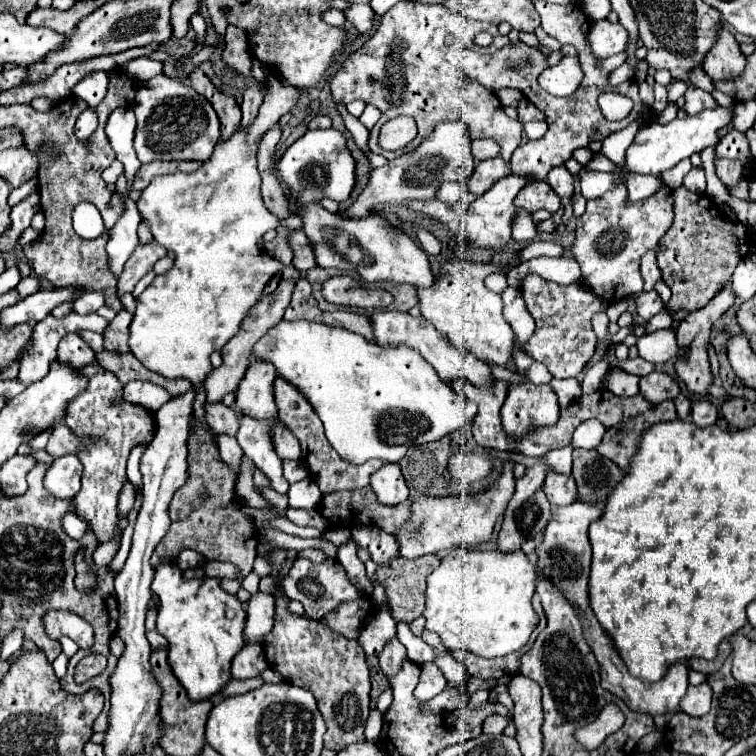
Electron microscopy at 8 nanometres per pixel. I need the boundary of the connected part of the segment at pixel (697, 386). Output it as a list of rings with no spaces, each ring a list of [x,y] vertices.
[[[726,285],[706,307],[698,309],[698,311],[692,311],[688,317],[684,317],[680,321],[680,325],[676,327],[676,343],[680,345],[680,349],[684,349],[684,357],[678,357],[678,361],[674,363],[674,369],[676,369],[676,375],[686,383],[688,391],[692,393],[708,393],[708,385],[714,383],[714,377],[712,377],[712,371],[710,371],[710,363],[708,363],[708,335],[710,335],[710,329],[712,329],[712,323],[728,309],[732,307],[736,301],[734,297],[734,291],[730,285]]]

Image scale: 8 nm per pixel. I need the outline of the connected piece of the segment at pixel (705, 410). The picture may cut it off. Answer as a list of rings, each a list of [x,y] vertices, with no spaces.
[[[708,399],[694,401],[694,405],[692,405],[692,421],[698,427],[714,425],[718,421],[718,409],[716,409],[716,405],[712,401],[708,401]]]

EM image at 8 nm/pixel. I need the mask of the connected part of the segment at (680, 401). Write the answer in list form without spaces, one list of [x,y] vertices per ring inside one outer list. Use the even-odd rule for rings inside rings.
[[[680,393],[680,395],[674,399],[674,403],[676,403],[678,417],[680,417],[680,419],[688,419],[688,417],[690,417],[690,405],[692,405],[692,403],[690,403],[690,399],[688,399],[686,395],[682,395],[682,393]]]

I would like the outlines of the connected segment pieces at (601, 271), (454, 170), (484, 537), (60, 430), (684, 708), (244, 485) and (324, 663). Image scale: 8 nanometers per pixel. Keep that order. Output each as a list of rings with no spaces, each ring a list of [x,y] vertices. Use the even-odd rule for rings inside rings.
[[[624,184],[607,191],[600,201],[588,201],[586,211],[578,217],[576,239],[572,255],[582,269],[582,285],[594,289],[594,293],[606,301],[622,301],[632,293],[640,293],[644,287],[640,275],[640,257],[648,249],[656,249],[660,237],[670,229],[674,217],[672,191],[662,185],[648,199],[630,203]]]
[[[444,121],[436,125],[436,131],[428,135],[414,151],[404,153],[398,159],[388,161],[384,167],[374,169],[370,183],[354,201],[348,211],[342,211],[344,217],[366,217],[374,205],[392,203],[406,205],[408,201],[428,201],[436,197],[436,191],[446,181],[466,181],[474,171],[474,157],[470,151],[470,133],[462,121]]]
[[[506,463],[504,473],[498,477],[496,485],[482,495],[456,495],[456,497],[420,497],[412,503],[412,517],[404,529],[396,531],[398,555],[404,559],[416,559],[422,555],[436,555],[444,549],[464,547],[480,549],[492,535],[494,523],[500,513],[504,513],[512,493],[514,493],[514,475],[512,465]]]
[[[56,421],[50,441],[44,449],[48,455],[52,455],[56,459],[56,457],[62,457],[68,453],[78,453],[84,445],[88,445],[88,441],[80,441],[62,421]]]
[[[708,683],[696,685],[696,687],[688,687],[688,693],[680,699],[678,709],[682,713],[688,713],[692,717],[700,717],[704,713],[708,713],[710,709],[710,701],[712,701],[712,689],[708,687]]]
[[[242,457],[242,475],[240,475],[240,483],[236,485],[236,495],[242,503],[250,505],[250,507],[270,507],[270,511],[274,513],[274,507],[270,503],[266,503],[254,489],[254,483],[252,483],[252,469],[254,469],[254,463],[248,459],[248,457]]]
[[[266,539],[258,541],[258,555],[266,557],[272,565],[272,577],[276,587],[276,617],[274,627],[268,637],[264,637],[264,653],[270,669],[278,671],[284,681],[312,691],[318,701],[318,709],[324,715],[328,731],[324,735],[324,747],[340,751],[350,743],[364,741],[364,723],[370,711],[370,677],[366,667],[366,657],[356,641],[344,639],[322,623],[288,613],[288,599],[280,589],[280,581],[288,575],[298,551],[284,551],[270,545]]]

